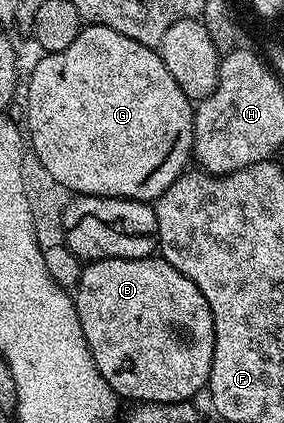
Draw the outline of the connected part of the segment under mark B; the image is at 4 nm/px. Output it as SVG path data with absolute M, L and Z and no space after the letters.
M111 258L110 260L94 260L86 263L81 269L81 277L75 289L75 303L77 305L77 317L79 326L83 326L83 338L87 338L87 346L93 355L97 372L103 374L103 378L116 392L122 401L144 402L146 404L180 404L192 401L197 391L204 389L209 383L211 374L211 362L215 350L215 326L211 318L211 310L207 306L207 298L175 266L171 266L166 260L160 258L146 258L144 260L124 260L123 258Z

